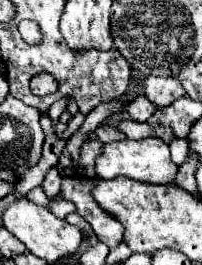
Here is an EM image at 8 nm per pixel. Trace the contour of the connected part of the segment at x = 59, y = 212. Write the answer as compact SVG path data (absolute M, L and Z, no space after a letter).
M58 195L56 199L52 199L49 209L54 211L56 217L62 217L62 219L66 219L68 213L74 213L74 211L76 211L75 205L72 205L72 203L66 201L66 199L62 199L62 195Z

